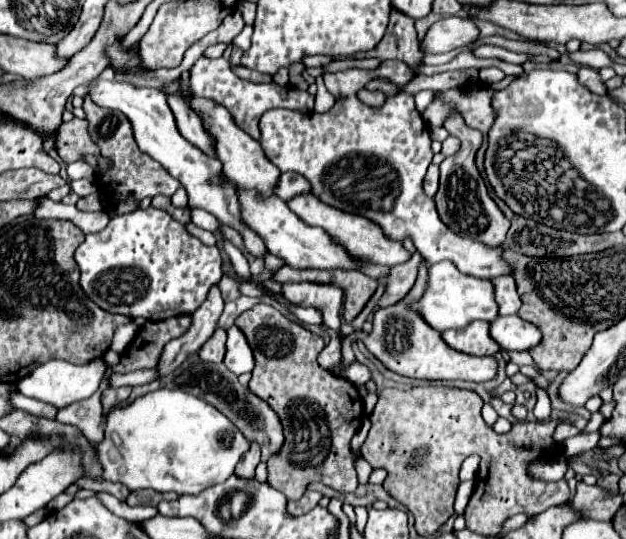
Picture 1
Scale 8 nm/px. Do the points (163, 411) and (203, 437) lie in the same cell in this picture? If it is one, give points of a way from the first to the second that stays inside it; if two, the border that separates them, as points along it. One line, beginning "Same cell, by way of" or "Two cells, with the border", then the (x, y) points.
Same cell, by way of (183, 430)

